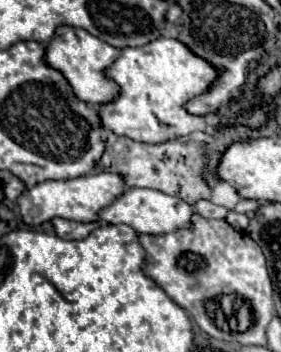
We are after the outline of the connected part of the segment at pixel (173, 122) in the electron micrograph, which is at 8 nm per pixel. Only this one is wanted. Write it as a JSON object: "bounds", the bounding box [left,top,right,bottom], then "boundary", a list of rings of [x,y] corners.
{"bounds":[97,37,219,143],"boundary":[[[159,37],[141,47],[123,47],[113,65],[105,69],[105,77],[119,85],[119,97],[99,105],[97,115],[101,125],[111,129],[115,135],[147,143],[159,143],[177,135],[201,131],[205,119],[189,115],[183,105],[199,93],[205,93],[217,73],[219,71],[207,65],[207,61],[187,53],[187,47],[177,39]]]}

